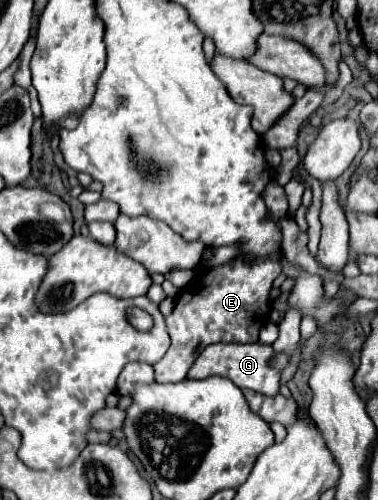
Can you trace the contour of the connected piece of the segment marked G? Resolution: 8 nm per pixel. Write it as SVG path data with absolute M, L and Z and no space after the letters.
M220 342L220 344L206 346L202 350L202 354L196 358L196 362L192 364L186 378L202 380L202 378L218 374L218 376L232 380L238 388L250 388L250 390L260 392L264 396L276 396L278 388L280 388L282 372L270 364L274 360L274 356L276 356L276 352L270 344L260 344L260 342L254 342L254 344L238 344L238 342L224 344L224 342Z

